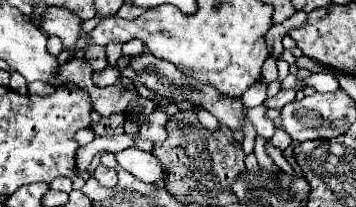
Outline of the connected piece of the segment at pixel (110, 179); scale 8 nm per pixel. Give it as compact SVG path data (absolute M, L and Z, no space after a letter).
M97 165L93 177L95 177L103 187L109 187L109 189L117 187L117 171L115 171L115 169L109 169L109 167L105 167L105 165Z

